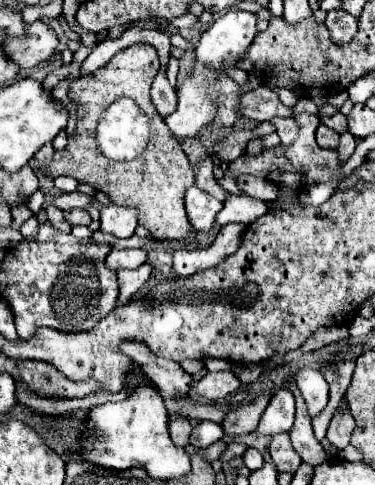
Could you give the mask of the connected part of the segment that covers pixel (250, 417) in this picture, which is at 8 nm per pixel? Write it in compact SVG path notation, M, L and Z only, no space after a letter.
M260 396L260 398L256 398L254 404L228 412L222 422L224 434L226 436L244 436L244 434L254 432L264 408L268 406L268 400L270 400L270 396Z

